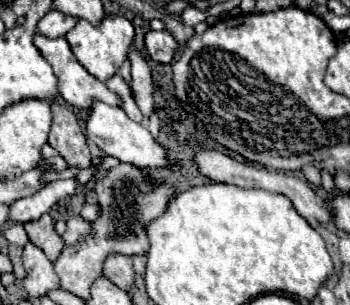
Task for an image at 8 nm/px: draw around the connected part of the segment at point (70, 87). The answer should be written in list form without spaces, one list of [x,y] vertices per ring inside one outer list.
[[[36,34],[34,36],[34,46],[40,50],[40,54],[46,58],[46,62],[54,68],[56,76],[58,76],[58,88],[60,88],[60,96],[74,108],[78,110],[90,110],[94,102],[106,102],[110,106],[122,106],[122,98],[114,92],[110,92],[104,82],[100,82],[98,78],[94,78],[78,60],[76,56],[72,54],[66,38],[46,38],[46,36],[40,36]]]

